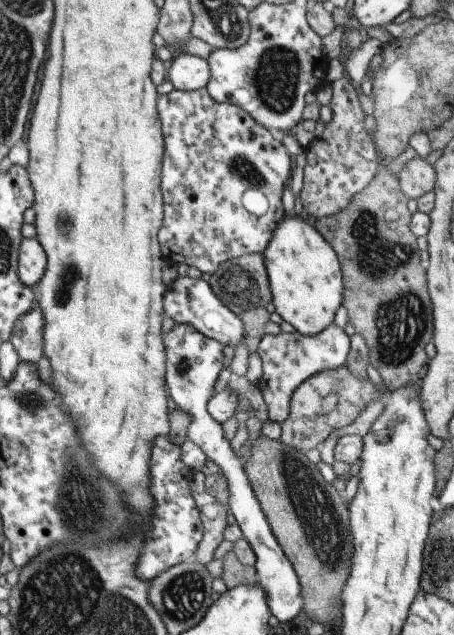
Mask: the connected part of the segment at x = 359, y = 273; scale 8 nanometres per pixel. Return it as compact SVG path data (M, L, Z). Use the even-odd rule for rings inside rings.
M383 162L379 166L379 170L376 174L376 178L352 198L352 202L342 212L337 215L324 216L316 220L315 226L324 234L324 238L334 246L334 250L337 251L339 258L341 259L341 268L343 270L343 277L345 278L345 298L343 306L348 312L348 321L355 329L355 332L360 334L365 340L369 348L369 358L371 364L379 371L381 378L384 380L384 384L388 386L391 392L399 389L400 387L407 386L411 381L421 379L424 374L426 366L430 361L428 354L426 354L426 346L430 342L434 341L434 304L432 302L431 294L429 291L429 282L427 276L427 269L422 264L422 250L418 246L418 236L414 234L413 230L413 213L408 210L409 196L402 190L399 176L389 172L386 169L386 164Z

